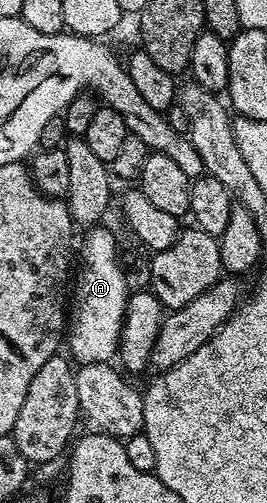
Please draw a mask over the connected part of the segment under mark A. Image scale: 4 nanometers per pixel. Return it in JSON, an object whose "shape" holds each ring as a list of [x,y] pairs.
{"shape":[[[91,227],[86,230],[87,238],[83,241],[83,250],[77,253],[77,268],[73,273],[73,289],[75,298],[69,301],[69,320],[65,326],[65,345],[71,348],[70,356],[79,365],[89,363],[107,363],[118,354],[120,340],[123,336],[123,319],[126,315],[127,298],[129,296],[129,277],[123,274],[123,265],[119,262],[119,245],[115,237],[107,229]]]}

